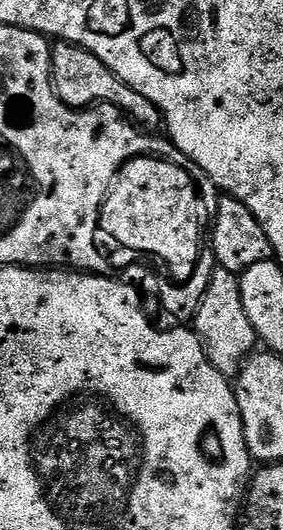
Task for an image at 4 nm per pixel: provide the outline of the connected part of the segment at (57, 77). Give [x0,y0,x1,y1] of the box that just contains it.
[50,40,163,132]

